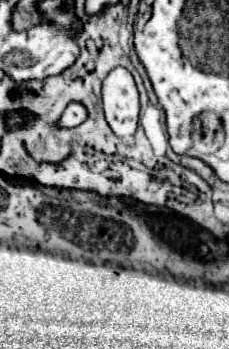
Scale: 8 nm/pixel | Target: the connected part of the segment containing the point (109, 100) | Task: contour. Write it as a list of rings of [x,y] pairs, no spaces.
[[[118,66],[102,82],[102,102],[110,129],[126,144],[134,144],[138,128],[138,89],[130,71]]]

